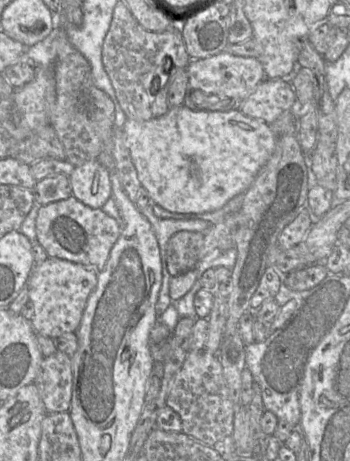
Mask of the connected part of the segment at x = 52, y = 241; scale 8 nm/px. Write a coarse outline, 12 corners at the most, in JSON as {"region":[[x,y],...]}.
{"region":[[73,195],[41,206],[49,257],[104,268],[121,230]]}

